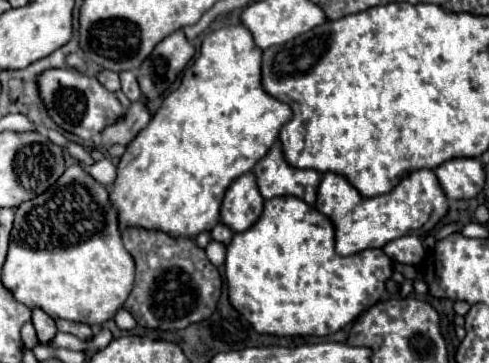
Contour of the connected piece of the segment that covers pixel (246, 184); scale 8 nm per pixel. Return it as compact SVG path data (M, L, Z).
M245 173L237 177L221 203L221 223L233 229L233 233L247 231L259 219L263 211L263 197L257 189L255 175Z

